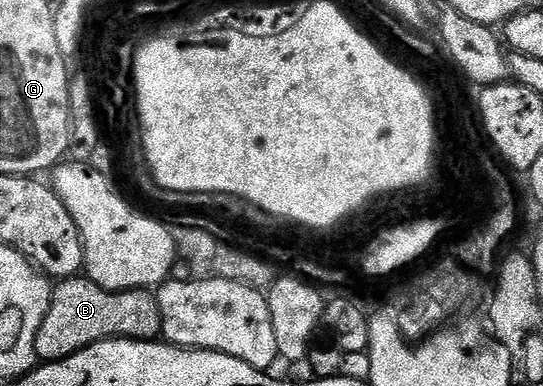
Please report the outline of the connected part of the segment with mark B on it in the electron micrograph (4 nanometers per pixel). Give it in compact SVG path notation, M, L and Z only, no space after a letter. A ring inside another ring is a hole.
M77 275L61 280L53 288L52 302L46 311L46 319L36 336L36 355L41 362L61 361L87 345L105 341L111 337L129 337L135 341L154 341L161 336L162 315L158 311L155 296L147 289L129 289L126 293L112 293L98 287L87 276Z

